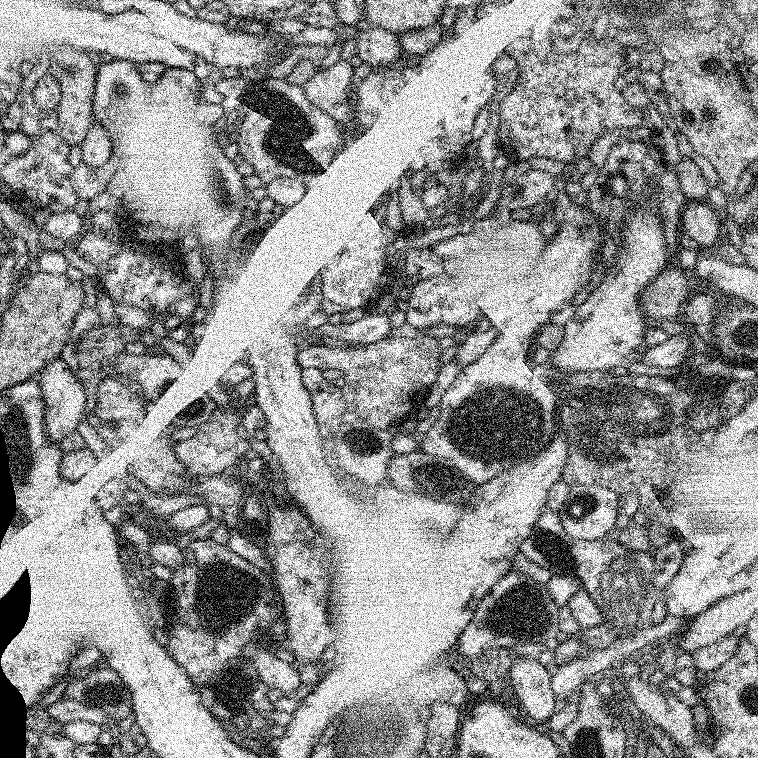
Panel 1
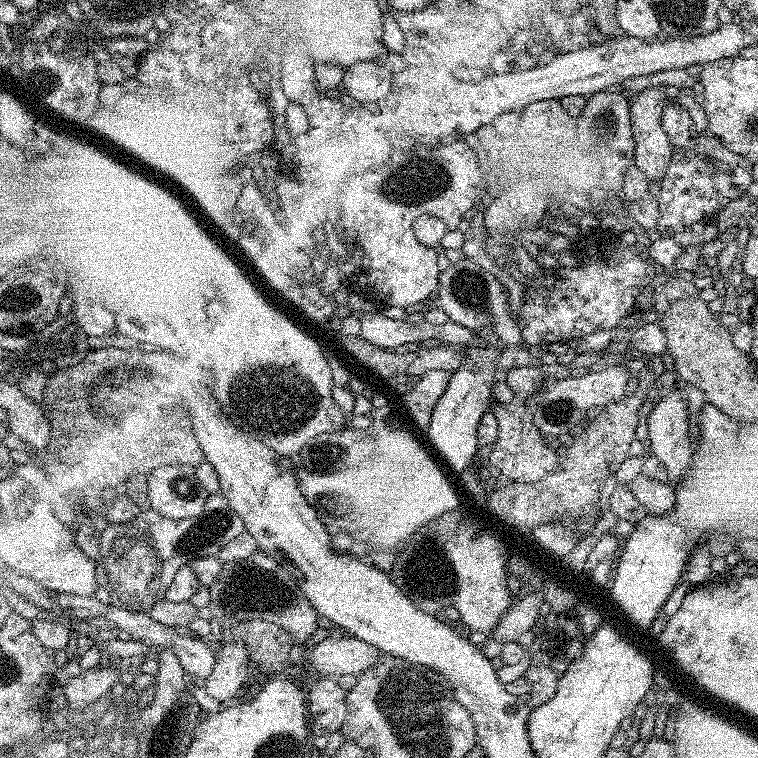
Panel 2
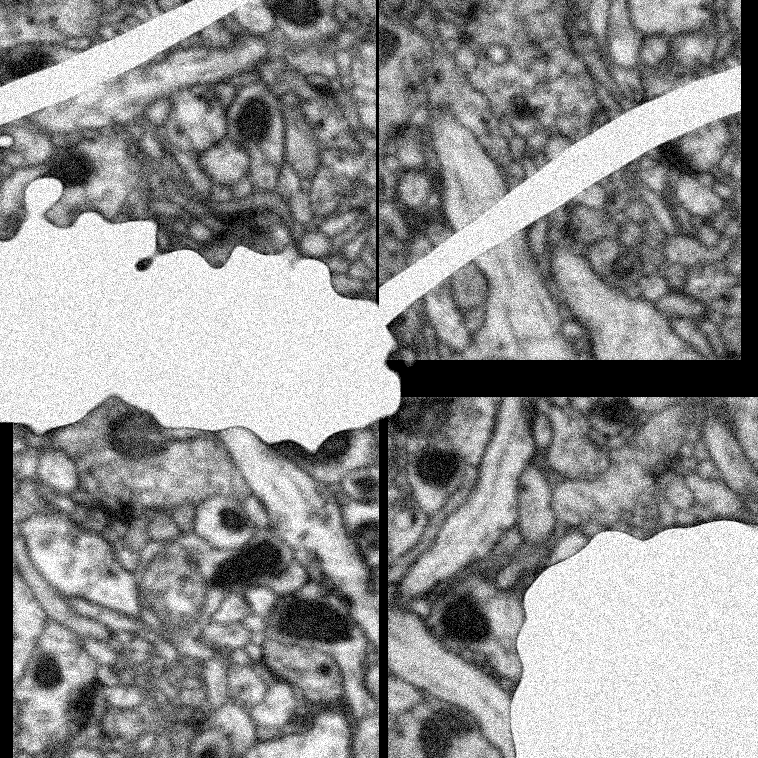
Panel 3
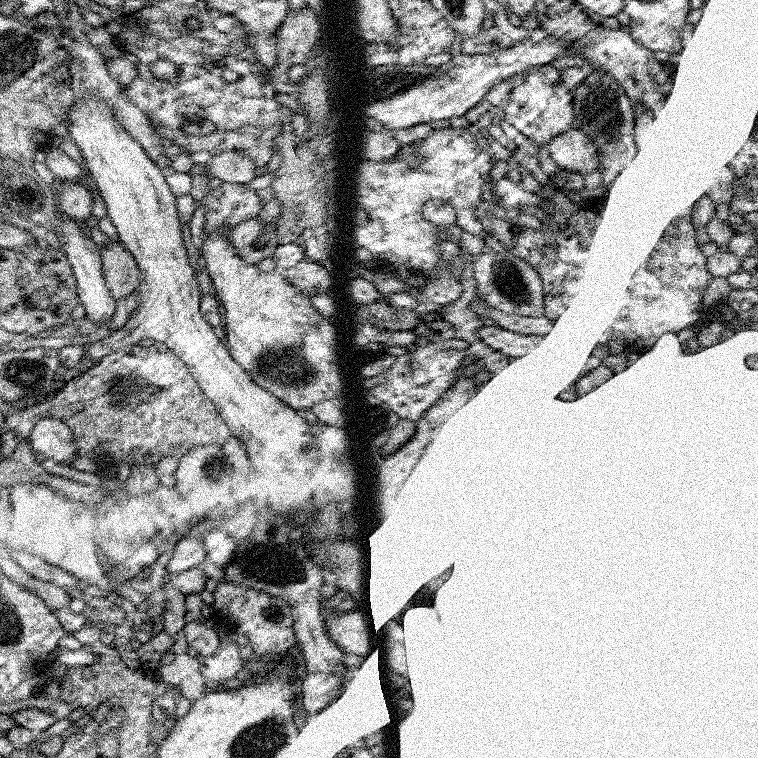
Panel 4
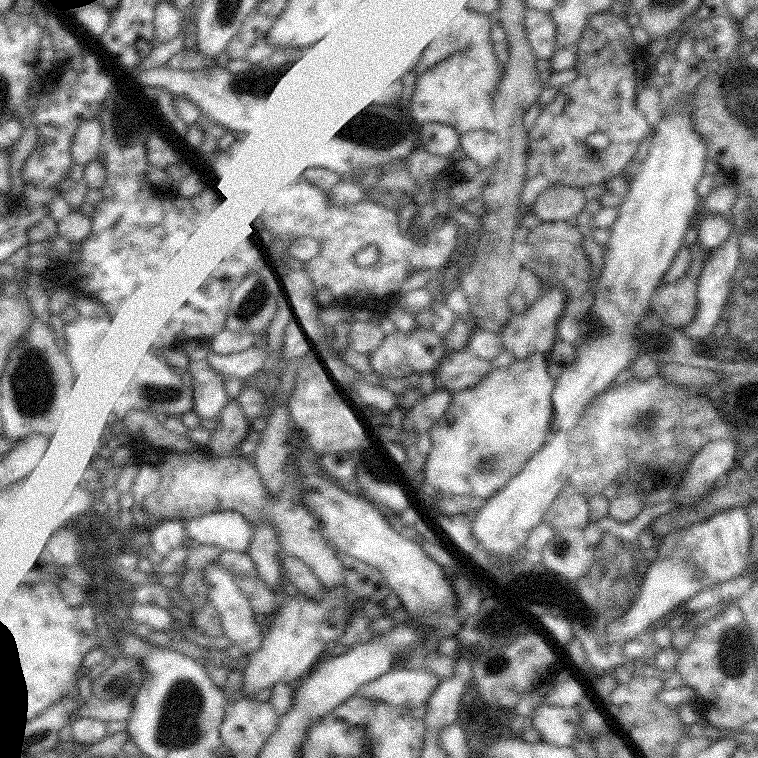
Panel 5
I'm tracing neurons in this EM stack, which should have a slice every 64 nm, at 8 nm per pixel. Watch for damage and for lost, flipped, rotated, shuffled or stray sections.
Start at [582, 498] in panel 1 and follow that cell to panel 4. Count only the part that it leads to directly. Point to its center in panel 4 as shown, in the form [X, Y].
[200, 475]

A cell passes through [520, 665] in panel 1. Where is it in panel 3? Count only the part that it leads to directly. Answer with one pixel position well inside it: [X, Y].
[278, 706]

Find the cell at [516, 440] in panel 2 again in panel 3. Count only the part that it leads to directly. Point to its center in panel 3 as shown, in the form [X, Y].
[569, 452]

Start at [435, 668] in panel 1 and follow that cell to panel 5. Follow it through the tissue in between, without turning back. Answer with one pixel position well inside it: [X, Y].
[403, 689]

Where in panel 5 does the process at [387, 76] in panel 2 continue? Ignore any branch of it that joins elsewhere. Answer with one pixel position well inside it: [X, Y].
[436, 137]

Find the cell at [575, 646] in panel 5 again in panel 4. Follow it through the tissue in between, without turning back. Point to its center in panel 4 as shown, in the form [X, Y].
[175, 602]

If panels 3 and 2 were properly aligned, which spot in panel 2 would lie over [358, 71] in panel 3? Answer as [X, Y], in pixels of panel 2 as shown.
[708, 79]

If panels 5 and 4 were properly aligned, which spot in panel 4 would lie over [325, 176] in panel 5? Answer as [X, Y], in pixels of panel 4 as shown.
[413, 136]

